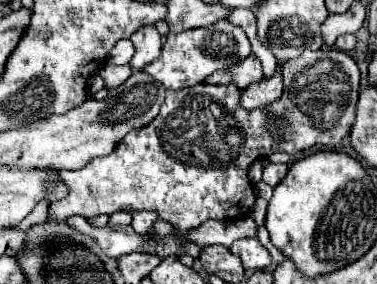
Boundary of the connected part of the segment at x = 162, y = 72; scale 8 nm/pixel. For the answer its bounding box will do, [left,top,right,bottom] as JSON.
[142,20,252,90]

